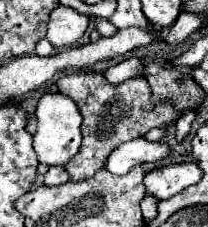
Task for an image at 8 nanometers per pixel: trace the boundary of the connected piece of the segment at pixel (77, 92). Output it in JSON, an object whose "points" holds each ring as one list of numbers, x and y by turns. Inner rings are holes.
{"points":[[65,73,57,81,57,89,59,93,71,97,83,115,81,149,63,167,69,173,69,181,83,181,83,179,93,177,99,169,103,169,109,153,117,145,143,137,149,129,161,127,169,123,171,119,175,119,175,111,165,103,159,105,153,113,143,111,143,103,151,99,151,89,145,77,135,77,121,85,109,85,101,73]]}

